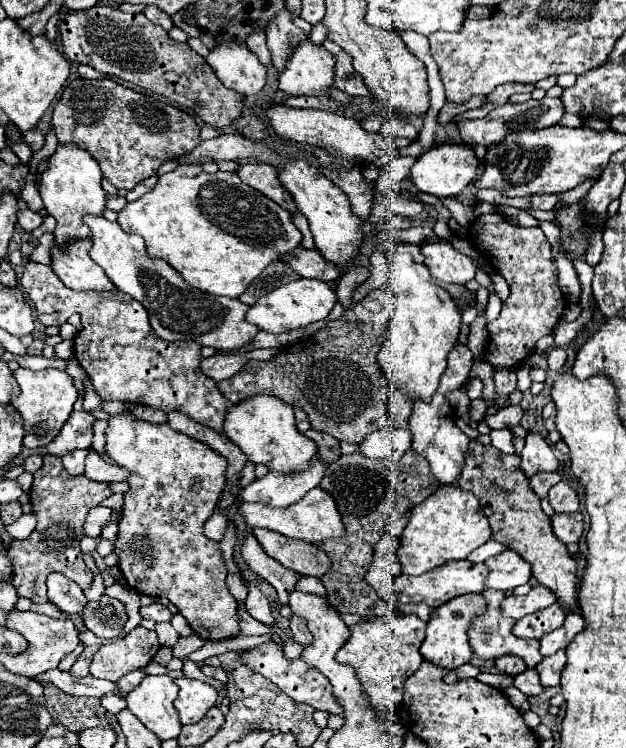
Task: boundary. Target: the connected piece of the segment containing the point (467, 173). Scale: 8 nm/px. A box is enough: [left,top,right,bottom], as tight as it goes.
[410,143,478,199]

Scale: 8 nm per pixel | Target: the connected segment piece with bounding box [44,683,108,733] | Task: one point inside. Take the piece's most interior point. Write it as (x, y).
(78, 713)

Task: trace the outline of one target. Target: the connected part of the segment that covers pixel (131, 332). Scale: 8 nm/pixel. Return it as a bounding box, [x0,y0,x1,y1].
[20,263,232,431]

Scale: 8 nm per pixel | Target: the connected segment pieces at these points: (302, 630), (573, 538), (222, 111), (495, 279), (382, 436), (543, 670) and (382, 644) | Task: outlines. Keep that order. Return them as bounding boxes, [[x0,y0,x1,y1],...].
[[290,615,312,645],[550,513,584,543],[58,7,244,129],[490,271,510,301],[358,427,410,461],[536,649,566,687],[336,613,426,707]]

